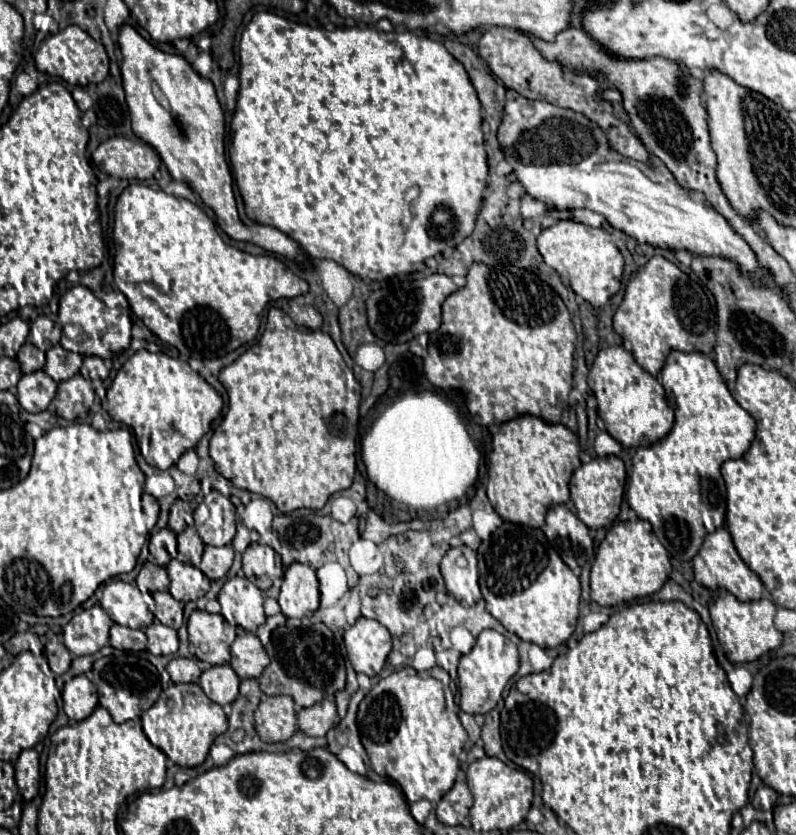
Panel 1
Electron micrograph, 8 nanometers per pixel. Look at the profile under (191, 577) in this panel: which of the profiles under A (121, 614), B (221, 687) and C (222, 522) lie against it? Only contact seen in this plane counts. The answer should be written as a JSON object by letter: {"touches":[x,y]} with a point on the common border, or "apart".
{"A":"apart","B":"apart","C":"apart"}

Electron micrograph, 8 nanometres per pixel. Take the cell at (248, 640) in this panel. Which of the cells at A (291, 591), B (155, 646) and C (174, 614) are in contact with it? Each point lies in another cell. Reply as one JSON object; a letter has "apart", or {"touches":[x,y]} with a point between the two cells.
{"A":"apart","B":"apart","C":"apart"}

